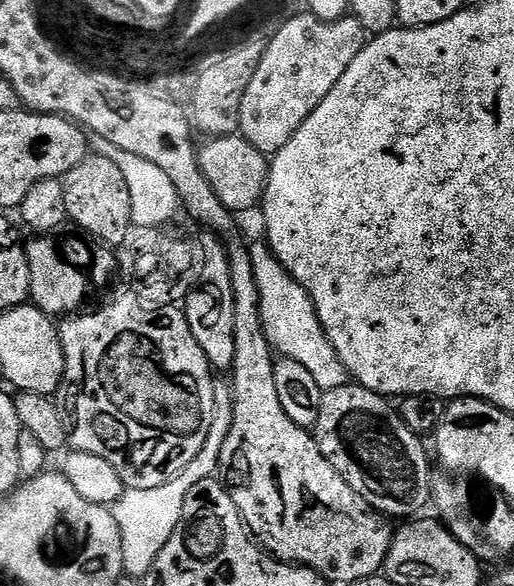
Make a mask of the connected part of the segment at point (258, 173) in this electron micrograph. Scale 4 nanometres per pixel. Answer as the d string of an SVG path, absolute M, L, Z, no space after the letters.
M239 134L208 138L205 139L203 143L205 144L200 144L198 148L200 170L206 178L206 182L208 182L214 190L214 194L218 194L222 206L226 206L228 211L233 214L248 212L255 204L257 207L264 199L264 188L268 184L269 157L265 155L265 153L259 152L249 140L245 140L244 137Z

